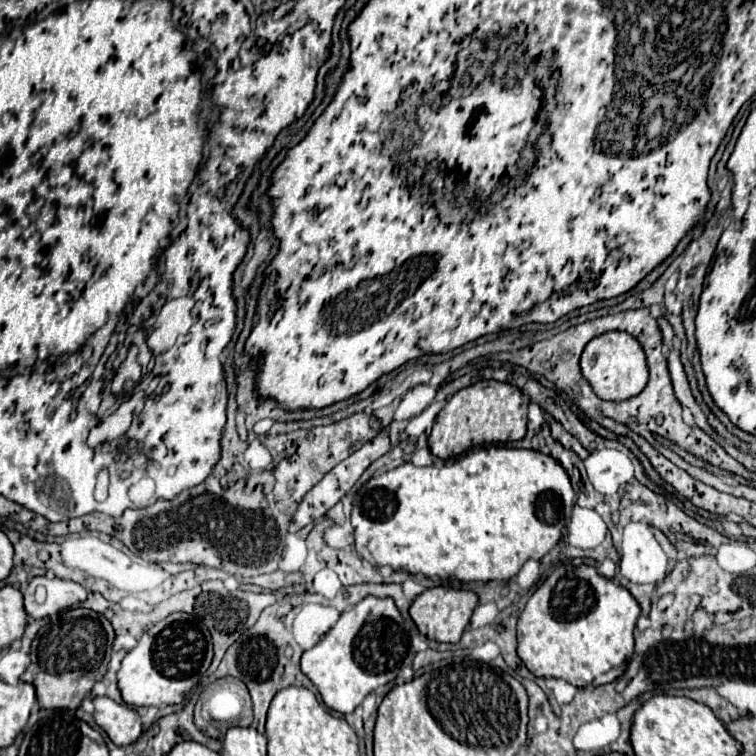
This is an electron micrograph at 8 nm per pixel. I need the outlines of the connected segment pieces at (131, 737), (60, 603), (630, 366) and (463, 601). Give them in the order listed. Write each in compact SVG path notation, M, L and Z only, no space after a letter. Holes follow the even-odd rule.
M99 696L93 698L93 704L97 726L101 726L117 746L129 746L141 736L141 716L133 708Z
M37 576L37 578L33 578L27 584L23 596L25 596L25 610L27 610L27 614L39 620L39 618L59 614L63 610L69 610L69 608L85 602L87 600L87 590L81 584L71 582L71 580ZM37 586L45 586L47 588L47 600L43 604L35 602Z
M619 330L605 332L601 336L595 336L591 342L587 342L581 354L581 372L601 400L633 398L645 388L649 378L645 352L641 344L631 334Z
M439 586L439 588L429 588L421 596L417 596L415 602L411 604L409 614L411 614L413 622L417 624L419 632L425 634L429 640L457 644L461 634L469 626L471 614L473 614L477 604L479 604L479 596L471 590L453 590L453 588Z

